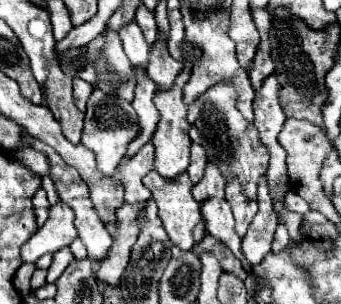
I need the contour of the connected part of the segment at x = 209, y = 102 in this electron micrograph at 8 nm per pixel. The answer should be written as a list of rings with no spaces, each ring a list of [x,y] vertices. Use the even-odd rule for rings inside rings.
[[[231,83],[213,85],[197,101],[189,105],[187,113],[187,121],[191,125],[189,135],[195,143],[207,149],[207,161],[215,161],[215,165],[219,165],[223,179],[231,181],[231,177],[235,177],[243,185],[247,197],[255,201],[257,181],[267,171],[269,153],[257,137],[257,127],[247,123],[235,105],[237,105],[237,93]]]

